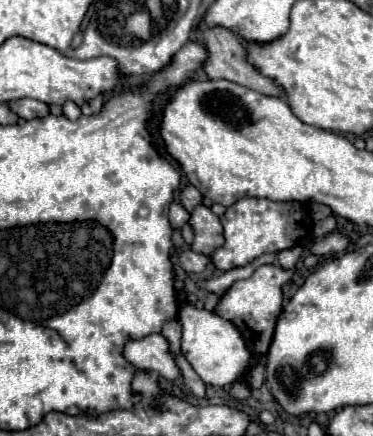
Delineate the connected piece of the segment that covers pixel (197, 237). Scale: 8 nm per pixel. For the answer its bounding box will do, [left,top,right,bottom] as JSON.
[190,204,224,256]

